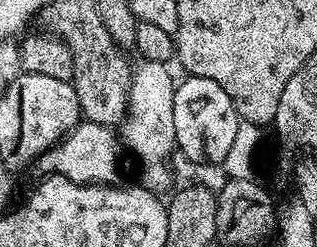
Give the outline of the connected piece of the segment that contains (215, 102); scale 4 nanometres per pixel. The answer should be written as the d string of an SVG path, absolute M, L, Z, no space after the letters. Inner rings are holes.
M192 76L184 79L185 83L180 83L175 92L175 140L177 141L177 150L189 162L198 162L201 166L220 167L234 143L235 132L239 119L235 108L231 104L231 96L215 84L215 80L206 78L194 78Z

